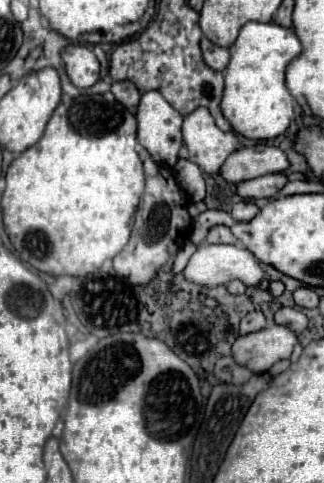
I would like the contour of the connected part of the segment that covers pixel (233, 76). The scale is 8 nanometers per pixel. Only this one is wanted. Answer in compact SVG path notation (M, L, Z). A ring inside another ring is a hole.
M248 22L230 46L230 64L224 70L222 114L230 126L250 140L270 140L284 134L294 116L294 98L286 88L284 72L290 60L302 54L302 44L292 30L274 22Z

